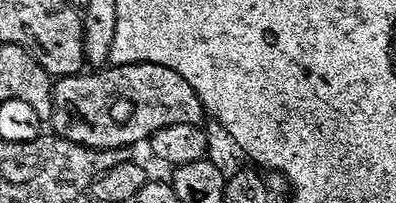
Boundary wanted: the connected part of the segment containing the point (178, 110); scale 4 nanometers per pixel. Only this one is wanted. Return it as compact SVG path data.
M138 61L132 65L111 65L94 71L80 71L69 77L58 78L51 90L51 115L49 124L58 136L73 143L88 145L94 149L125 149L135 147L138 141L146 142L157 131L168 125L198 125L205 121L205 110L197 91L169 67L157 63Z

